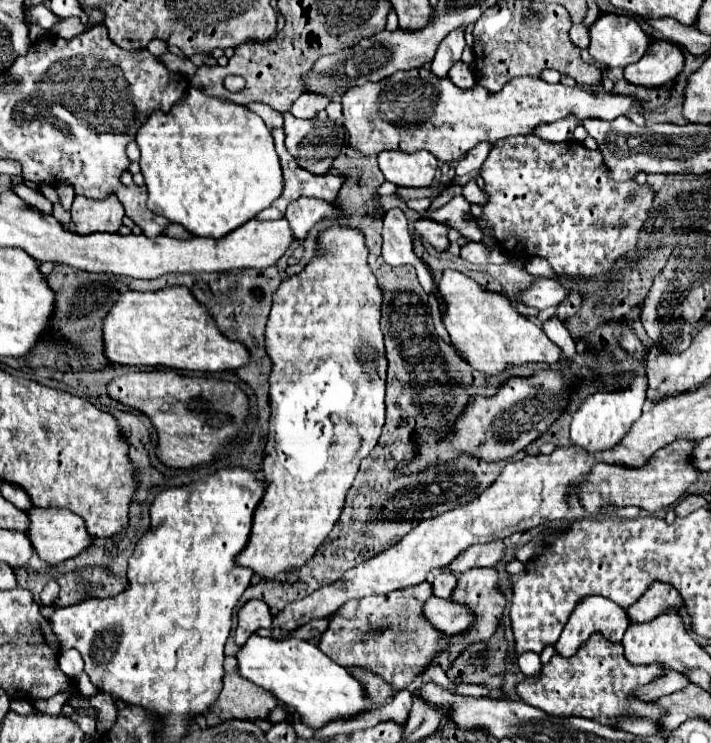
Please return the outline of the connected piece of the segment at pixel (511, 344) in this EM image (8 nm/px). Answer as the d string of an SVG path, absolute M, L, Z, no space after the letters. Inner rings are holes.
M443 270L437 286L445 304L441 320L445 330L449 332L451 346L465 356L471 368L487 374L499 374L507 364L553 364L561 360L561 350L545 336L541 328L519 314L505 294L491 292L457 270Z

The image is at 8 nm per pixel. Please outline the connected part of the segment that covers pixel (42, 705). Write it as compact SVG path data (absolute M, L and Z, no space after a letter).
M57 694L57 698L49 698L49 702L33 702L37 704L37 710L49 714L49 716L59 716L61 708L65 704L65 698L61 698L61 694Z

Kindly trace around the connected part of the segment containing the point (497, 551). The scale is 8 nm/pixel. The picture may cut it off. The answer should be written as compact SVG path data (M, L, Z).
M503 540L481 546L469 546L469 550L465 550L465 554L461 554L461 558L457 558L457 562L453 562L453 566L447 568L461 574L475 566L497 566L505 556L505 550L507 546L503 544Z

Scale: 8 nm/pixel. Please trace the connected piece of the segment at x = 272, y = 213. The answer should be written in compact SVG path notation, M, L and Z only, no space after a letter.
M271 128L271 134L275 138L275 148L277 148L277 154L281 160L281 168L283 168L283 192L265 210L269 214L269 220L283 218L287 204L301 198L301 196L313 196L313 198L333 204L339 196L343 182L345 182L343 176L333 176L333 174L315 176L315 174L299 168L297 162L293 160L293 156L289 154L289 150L285 148L283 128Z

